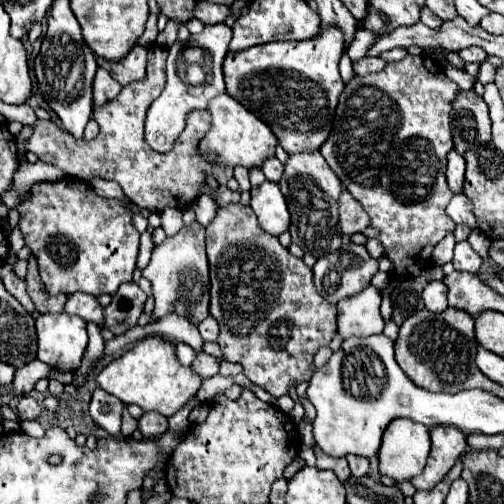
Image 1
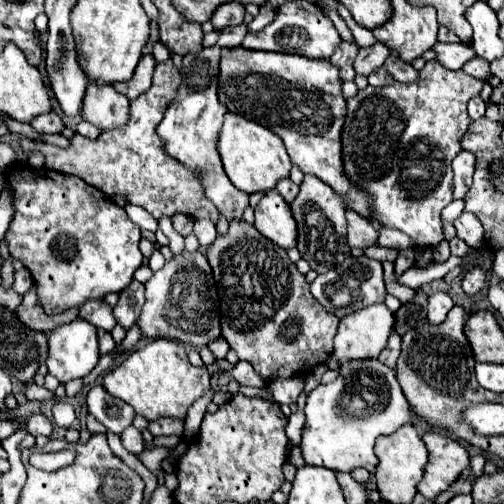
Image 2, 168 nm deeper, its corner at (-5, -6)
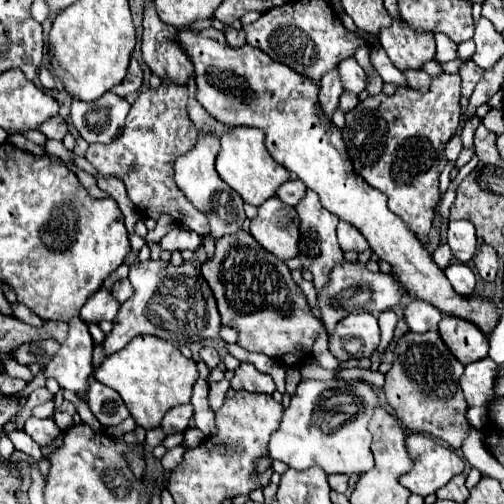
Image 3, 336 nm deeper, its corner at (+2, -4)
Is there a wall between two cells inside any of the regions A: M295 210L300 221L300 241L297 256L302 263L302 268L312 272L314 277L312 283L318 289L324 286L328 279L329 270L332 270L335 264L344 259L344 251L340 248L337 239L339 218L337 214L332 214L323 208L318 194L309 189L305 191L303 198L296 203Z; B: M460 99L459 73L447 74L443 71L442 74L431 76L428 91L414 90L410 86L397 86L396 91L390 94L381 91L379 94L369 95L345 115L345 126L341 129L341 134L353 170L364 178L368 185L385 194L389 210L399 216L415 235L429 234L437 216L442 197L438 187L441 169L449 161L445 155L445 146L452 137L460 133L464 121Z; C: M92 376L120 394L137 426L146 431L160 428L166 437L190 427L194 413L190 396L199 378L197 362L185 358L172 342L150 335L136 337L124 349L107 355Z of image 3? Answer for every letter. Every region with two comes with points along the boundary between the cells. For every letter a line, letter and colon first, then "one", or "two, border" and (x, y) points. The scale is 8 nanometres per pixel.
A: one
B: one
C: two, border (189, 403), (171, 407), (160, 419), (159, 427)

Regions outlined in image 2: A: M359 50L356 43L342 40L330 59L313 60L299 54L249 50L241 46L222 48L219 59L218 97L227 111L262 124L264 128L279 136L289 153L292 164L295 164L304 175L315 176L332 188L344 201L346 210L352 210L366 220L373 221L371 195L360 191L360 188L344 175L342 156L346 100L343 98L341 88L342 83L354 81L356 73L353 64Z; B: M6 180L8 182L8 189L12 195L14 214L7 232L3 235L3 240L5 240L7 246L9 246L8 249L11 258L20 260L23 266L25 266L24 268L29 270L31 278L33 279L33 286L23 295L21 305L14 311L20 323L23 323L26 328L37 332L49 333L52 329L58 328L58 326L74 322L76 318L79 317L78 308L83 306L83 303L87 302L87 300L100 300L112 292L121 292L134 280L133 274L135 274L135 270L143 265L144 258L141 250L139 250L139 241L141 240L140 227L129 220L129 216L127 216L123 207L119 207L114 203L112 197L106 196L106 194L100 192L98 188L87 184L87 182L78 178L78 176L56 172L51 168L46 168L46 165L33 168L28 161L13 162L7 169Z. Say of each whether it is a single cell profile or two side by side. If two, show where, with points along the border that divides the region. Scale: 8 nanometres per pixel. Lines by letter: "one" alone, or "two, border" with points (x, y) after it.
A: two, border (330, 59), (338, 70), (337, 76), (341, 83)
B: two, border (34, 284), (37, 301), (49, 315), (59, 313), (71, 307), (77, 309)

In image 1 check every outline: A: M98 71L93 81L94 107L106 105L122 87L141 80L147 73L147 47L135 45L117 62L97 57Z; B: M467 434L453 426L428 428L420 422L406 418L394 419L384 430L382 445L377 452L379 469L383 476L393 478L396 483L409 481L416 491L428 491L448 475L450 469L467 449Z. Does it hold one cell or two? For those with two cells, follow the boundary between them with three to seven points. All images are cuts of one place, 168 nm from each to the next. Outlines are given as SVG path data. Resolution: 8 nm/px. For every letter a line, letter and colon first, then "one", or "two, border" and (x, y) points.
A: two, border (98, 67), (103, 67), (122, 86)
B: two, border (430, 428), (429, 438), (431, 446), (424, 467), (409, 481)

